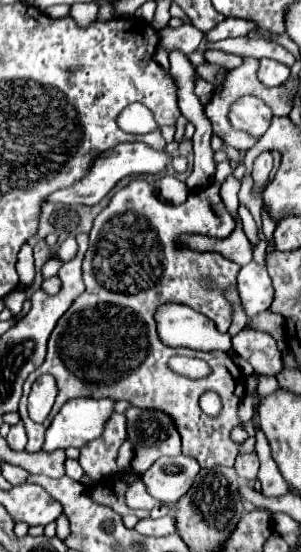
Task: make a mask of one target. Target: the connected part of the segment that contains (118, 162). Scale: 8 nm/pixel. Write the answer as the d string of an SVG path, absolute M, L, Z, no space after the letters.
M124 142L118 144L116 148L112 148L110 152L104 152L102 156L98 156L98 160L94 162L94 168L86 174L86 178L70 188L64 188L62 192L54 192L54 196L50 196L50 202L62 202L62 204L98 204L122 178L132 176L132 174L160 174L166 166L168 166L170 154L166 150L154 150L142 142Z

